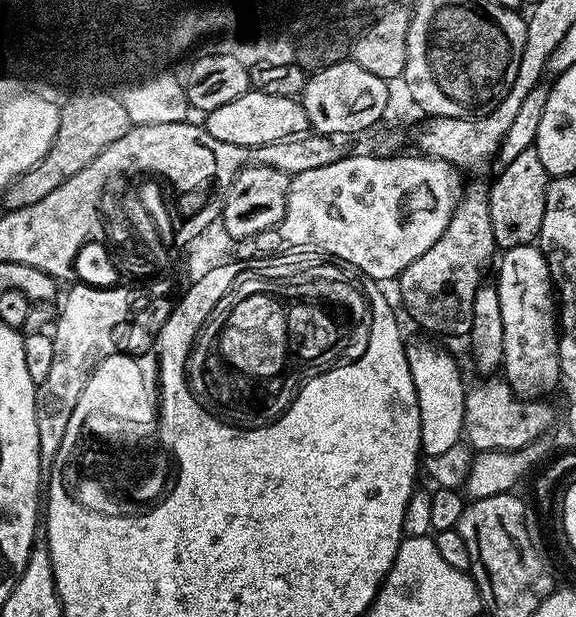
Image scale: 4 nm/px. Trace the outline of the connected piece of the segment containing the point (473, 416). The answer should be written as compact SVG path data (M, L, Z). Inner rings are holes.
M500 377L480 382L484 383L476 383L473 387L471 384L465 393L463 438L472 446L473 452L521 451L523 447L530 445L547 432L544 430L552 423L552 407L548 401L522 399L513 393L512 386Z

